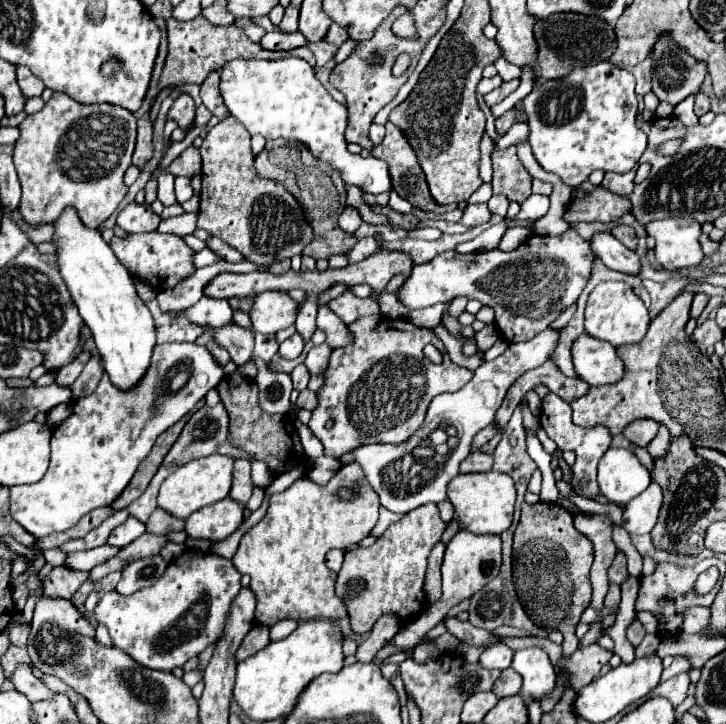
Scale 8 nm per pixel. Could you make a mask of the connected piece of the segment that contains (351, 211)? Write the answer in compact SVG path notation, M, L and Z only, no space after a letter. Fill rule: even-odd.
M347 207L338 217L338 225L342 230L348 233L354 233L362 224L362 219L358 211L354 208Z

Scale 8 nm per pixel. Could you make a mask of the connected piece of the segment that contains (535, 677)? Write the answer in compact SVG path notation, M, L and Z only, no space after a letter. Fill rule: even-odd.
M524 648L514 652L512 668L524 680L520 696L526 704L530 704L532 700L544 700L556 686L554 666L548 654L540 648Z

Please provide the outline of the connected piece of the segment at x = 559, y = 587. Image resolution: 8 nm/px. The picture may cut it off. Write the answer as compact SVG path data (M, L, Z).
M522 504L522 516L514 532L514 564L512 576L516 594L528 618L546 630L564 634L562 658L568 658L578 648L574 634L580 614L590 604L590 566L592 542L574 528L574 516L560 504Z

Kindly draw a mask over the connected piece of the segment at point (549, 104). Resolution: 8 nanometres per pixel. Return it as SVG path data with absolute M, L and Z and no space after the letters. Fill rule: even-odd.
M610 62L574 68L558 80L540 80L540 84L522 100L528 116L530 146L534 158L546 172L554 172L564 184L576 188L590 172L628 172L644 148L646 134L636 128L638 100L634 76Z

